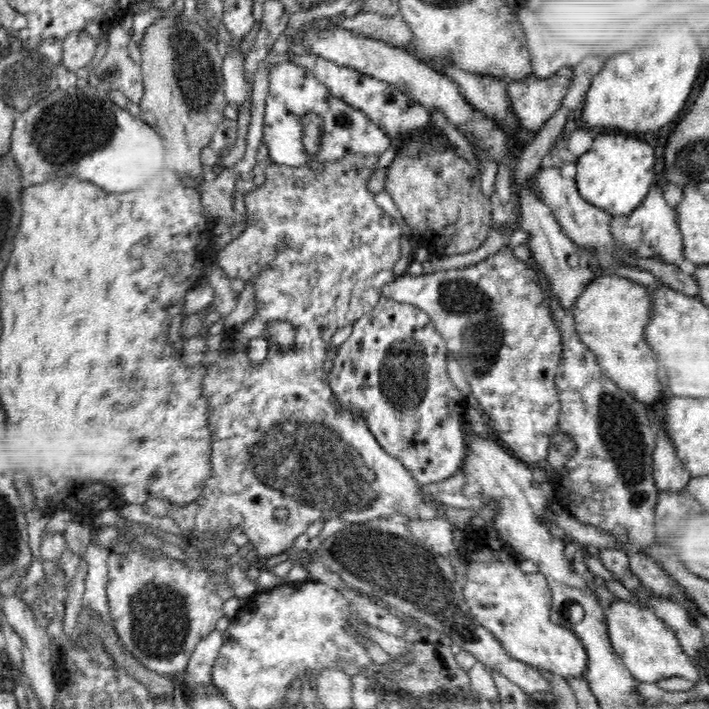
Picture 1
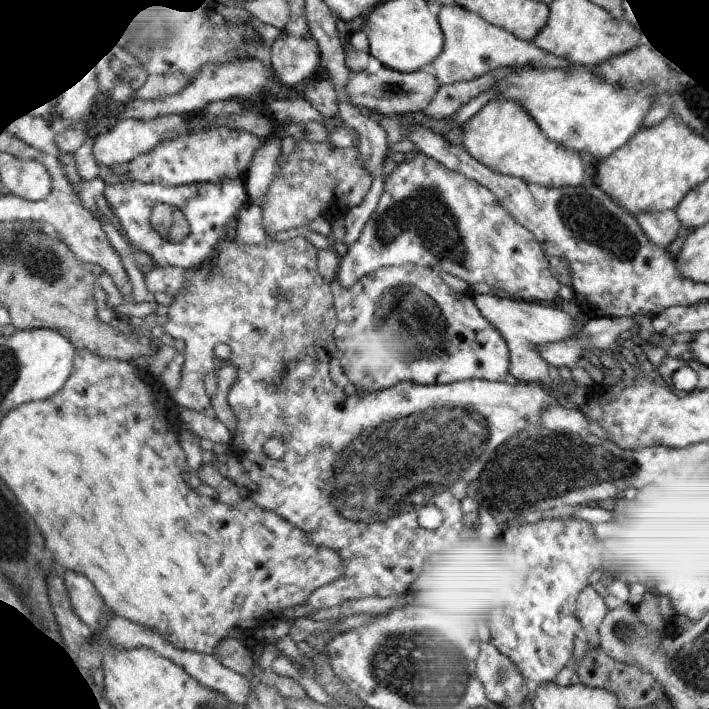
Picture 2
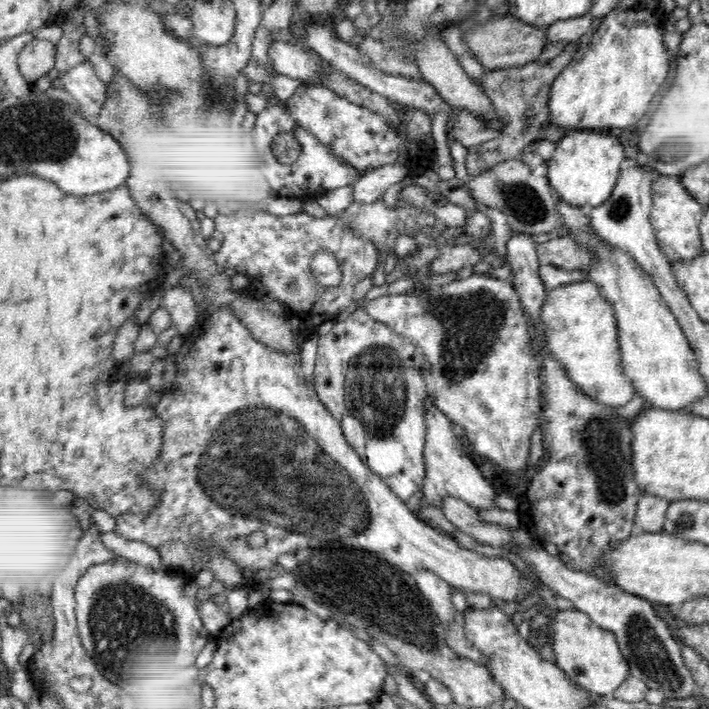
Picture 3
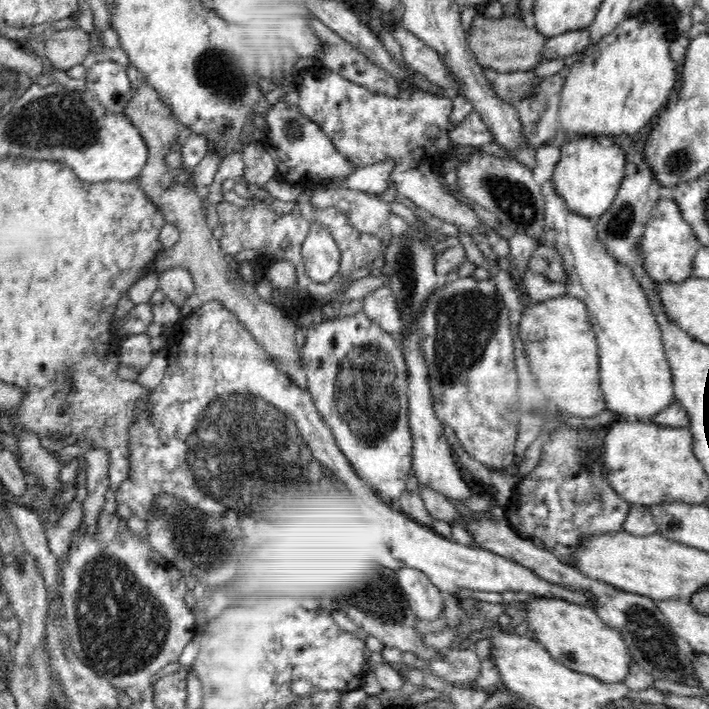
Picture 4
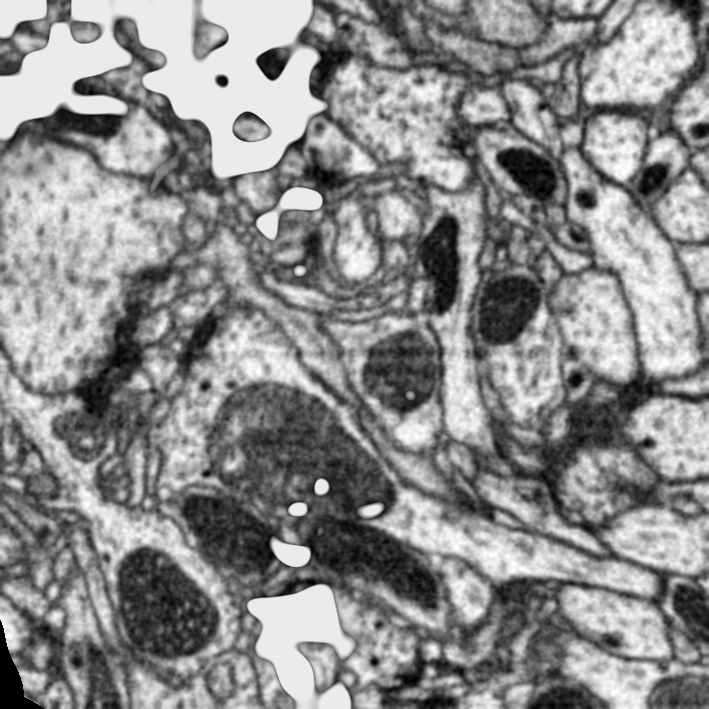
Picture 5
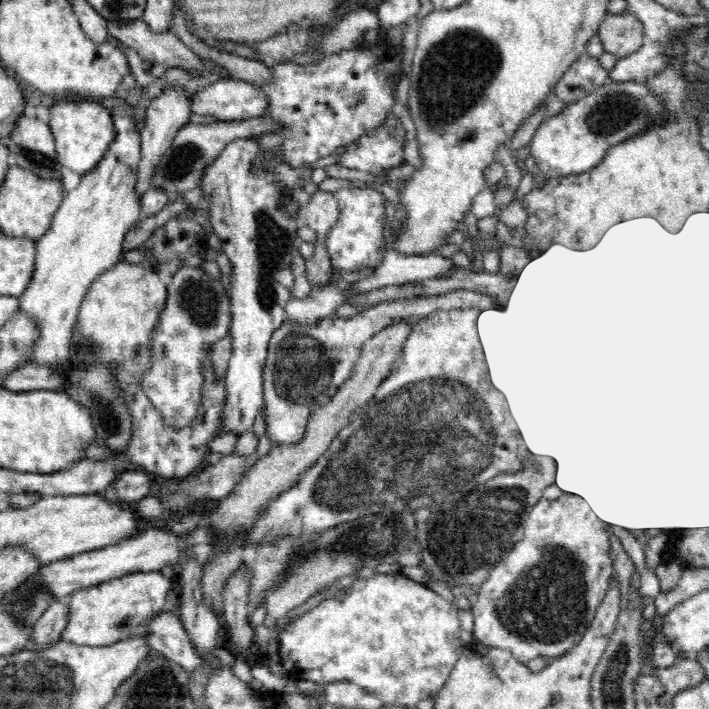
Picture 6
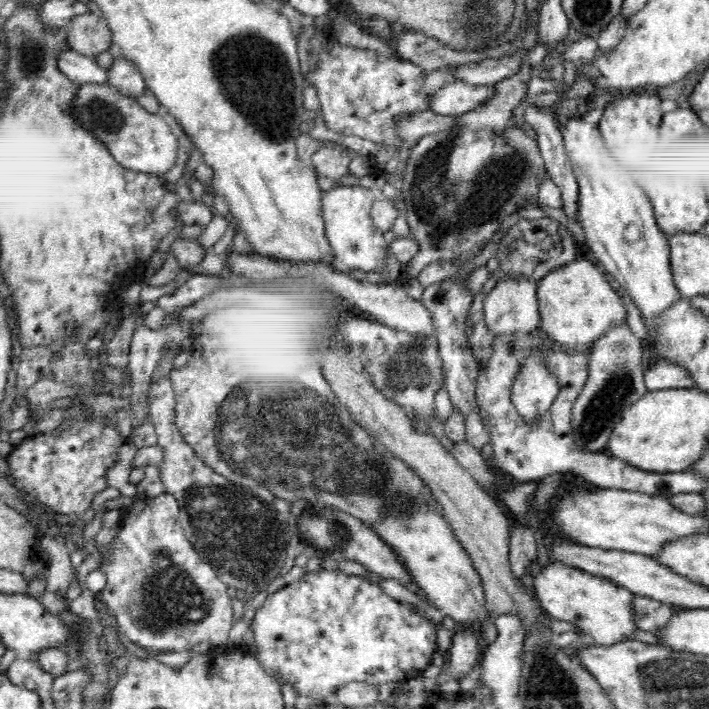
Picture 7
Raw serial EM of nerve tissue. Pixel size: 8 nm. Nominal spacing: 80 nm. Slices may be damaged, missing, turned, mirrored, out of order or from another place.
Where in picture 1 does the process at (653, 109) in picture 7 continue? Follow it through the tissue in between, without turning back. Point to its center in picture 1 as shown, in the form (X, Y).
(616, 174)

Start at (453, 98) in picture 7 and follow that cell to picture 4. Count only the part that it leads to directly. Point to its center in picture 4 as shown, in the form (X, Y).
(472, 132)

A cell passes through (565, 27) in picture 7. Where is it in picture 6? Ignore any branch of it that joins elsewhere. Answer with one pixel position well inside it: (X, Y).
(158, 13)

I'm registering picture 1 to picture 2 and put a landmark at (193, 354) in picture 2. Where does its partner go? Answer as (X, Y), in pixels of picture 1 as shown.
(258, 231)

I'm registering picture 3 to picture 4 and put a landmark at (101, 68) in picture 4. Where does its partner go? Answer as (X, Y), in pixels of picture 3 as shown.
(75, 75)

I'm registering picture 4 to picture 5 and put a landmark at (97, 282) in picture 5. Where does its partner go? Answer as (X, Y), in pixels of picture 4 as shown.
(74, 280)

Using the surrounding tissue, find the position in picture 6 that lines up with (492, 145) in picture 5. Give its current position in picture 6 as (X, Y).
(213, 141)

